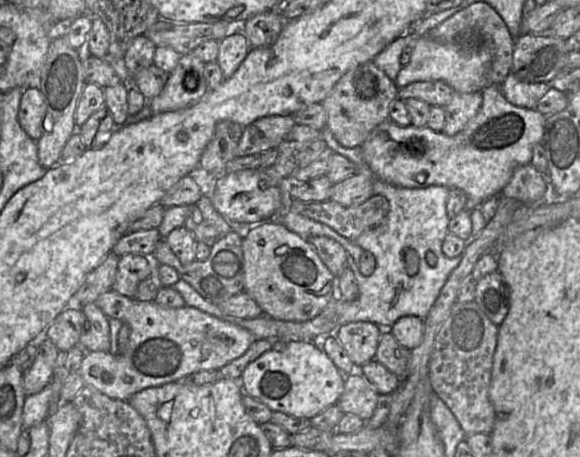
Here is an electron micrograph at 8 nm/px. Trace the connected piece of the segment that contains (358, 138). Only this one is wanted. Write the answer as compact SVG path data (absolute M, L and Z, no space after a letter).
M373 62L363 63L344 74L320 103L327 114L326 127L344 147L362 145L369 133L389 118L390 104L397 99L398 88Z

